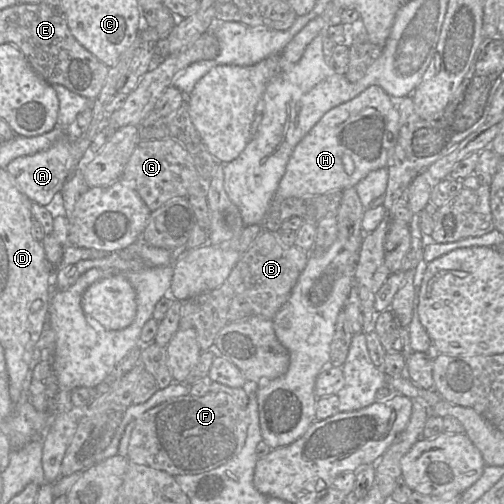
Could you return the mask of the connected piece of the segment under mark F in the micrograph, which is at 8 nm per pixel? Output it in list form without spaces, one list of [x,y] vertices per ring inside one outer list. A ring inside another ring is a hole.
[[[224,392],[174,397],[134,421],[126,458],[171,476],[203,473],[238,455],[245,444],[248,425],[246,408],[239,408]]]

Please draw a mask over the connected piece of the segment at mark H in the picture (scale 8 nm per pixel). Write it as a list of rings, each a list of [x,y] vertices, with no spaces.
[[[377,85],[330,109],[294,148],[273,200],[342,191],[355,187],[371,171],[387,168],[397,142],[399,117],[394,99]]]

